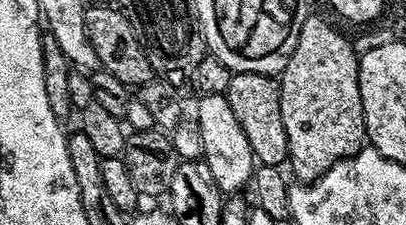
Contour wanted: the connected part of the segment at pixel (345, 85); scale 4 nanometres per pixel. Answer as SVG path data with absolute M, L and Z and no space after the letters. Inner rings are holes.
M310 16L307 20L303 20L303 28L299 28L299 40L295 44L295 52L291 52L291 56L287 60L285 69L279 75L281 83L281 107L283 108L283 128L287 128L287 148L289 149L288 169L293 169L293 174L298 183L308 184L314 182L319 176L323 176L323 172L327 172L335 163L344 158L350 158L359 153L366 145L365 137L365 121L363 120L363 104L359 96L359 72L357 71L357 63L359 55L353 50L353 43L344 33L341 34L333 26L328 26L323 19L317 16Z

